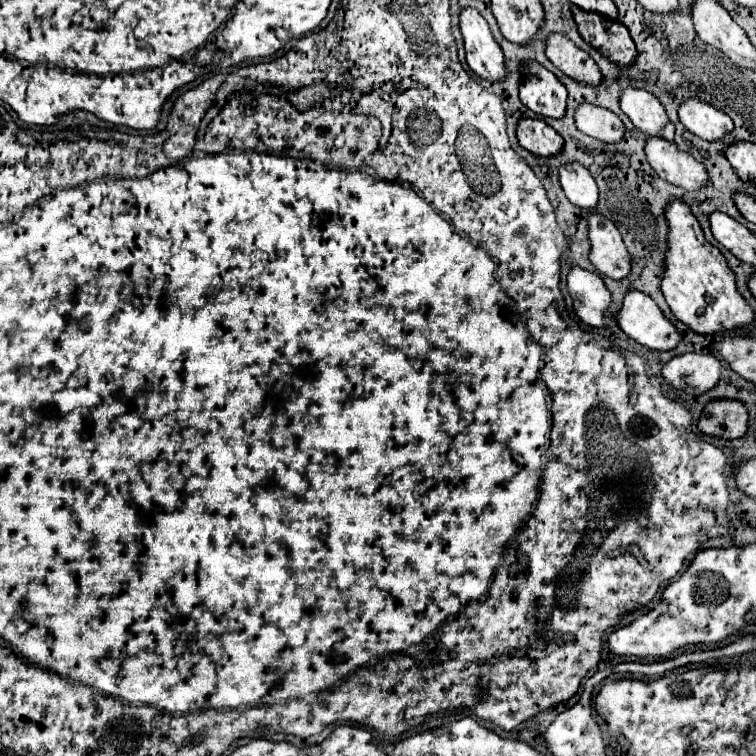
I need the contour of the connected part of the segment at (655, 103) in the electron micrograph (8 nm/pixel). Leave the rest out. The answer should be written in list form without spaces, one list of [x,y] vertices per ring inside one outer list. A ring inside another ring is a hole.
[[[628,88],[622,92],[620,108],[646,136],[660,136],[668,142],[674,142],[674,124],[654,94],[638,88]]]

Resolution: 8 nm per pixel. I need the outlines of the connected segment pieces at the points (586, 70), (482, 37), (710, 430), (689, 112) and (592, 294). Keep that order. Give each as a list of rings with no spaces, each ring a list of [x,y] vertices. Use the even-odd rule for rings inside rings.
[[[552,34],[548,38],[546,56],[560,72],[564,72],[576,82],[600,84],[602,80],[600,70],[594,64],[594,60],[562,34]]]
[[[466,8],[460,14],[460,30],[464,36],[466,62],[482,80],[504,82],[508,78],[504,52],[494,40],[488,22],[476,8]]]
[[[714,400],[702,410],[698,428],[716,438],[742,438],[748,432],[748,410],[738,400]]]
[[[686,100],[678,108],[678,116],[680,116],[680,122],[692,134],[708,142],[722,140],[730,130],[734,130],[734,122],[730,120],[730,116],[700,100]]]
[[[576,266],[568,274],[568,290],[578,318],[592,328],[604,328],[604,312],[612,302],[612,294],[608,292],[602,278]]]

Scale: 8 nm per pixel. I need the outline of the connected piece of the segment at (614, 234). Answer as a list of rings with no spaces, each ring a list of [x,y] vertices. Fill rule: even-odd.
[[[592,214],[590,218],[590,262],[594,268],[612,280],[622,280],[632,270],[632,258],[618,228],[604,216]]]

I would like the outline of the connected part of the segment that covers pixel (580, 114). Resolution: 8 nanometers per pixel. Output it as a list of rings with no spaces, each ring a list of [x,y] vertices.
[[[592,104],[578,106],[576,126],[584,134],[588,134],[600,142],[606,142],[606,144],[616,144],[626,134],[626,126],[618,118],[618,114],[614,114],[606,108],[600,108],[600,106],[592,106]]]

